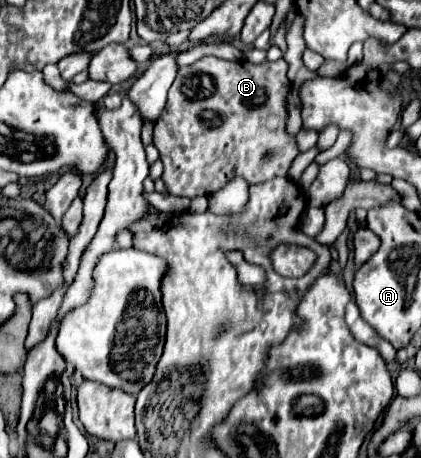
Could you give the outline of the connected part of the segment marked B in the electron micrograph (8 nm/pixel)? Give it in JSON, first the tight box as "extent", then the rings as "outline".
{"extent":[153,57,299,199],"outline":[[[201,57],[193,65],[181,67],[169,89],[167,107],[153,127],[153,145],[161,153],[169,193],[189,199],[215,193],[233,175],[241,175],[249,183],[287,177],[287,169],[299,153],[295,137],[285,131],[287,93],[285,59],[253,65]]]}

